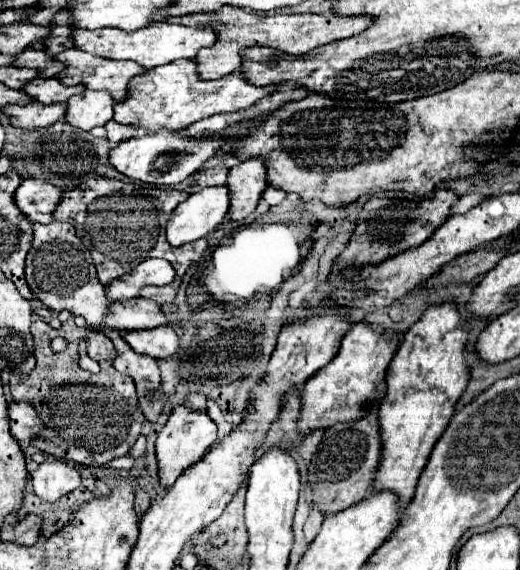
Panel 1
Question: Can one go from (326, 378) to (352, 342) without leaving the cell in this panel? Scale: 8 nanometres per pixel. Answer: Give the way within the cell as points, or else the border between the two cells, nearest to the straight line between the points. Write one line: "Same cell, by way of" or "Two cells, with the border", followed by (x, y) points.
Same cell, by way of (341, 364)

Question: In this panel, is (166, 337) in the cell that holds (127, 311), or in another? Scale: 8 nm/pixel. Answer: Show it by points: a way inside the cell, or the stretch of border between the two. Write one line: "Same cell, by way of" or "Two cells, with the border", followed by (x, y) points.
Two cells, with the border (125, 331), (149, 330), (159, 328), (160, 326), (169, 325)

